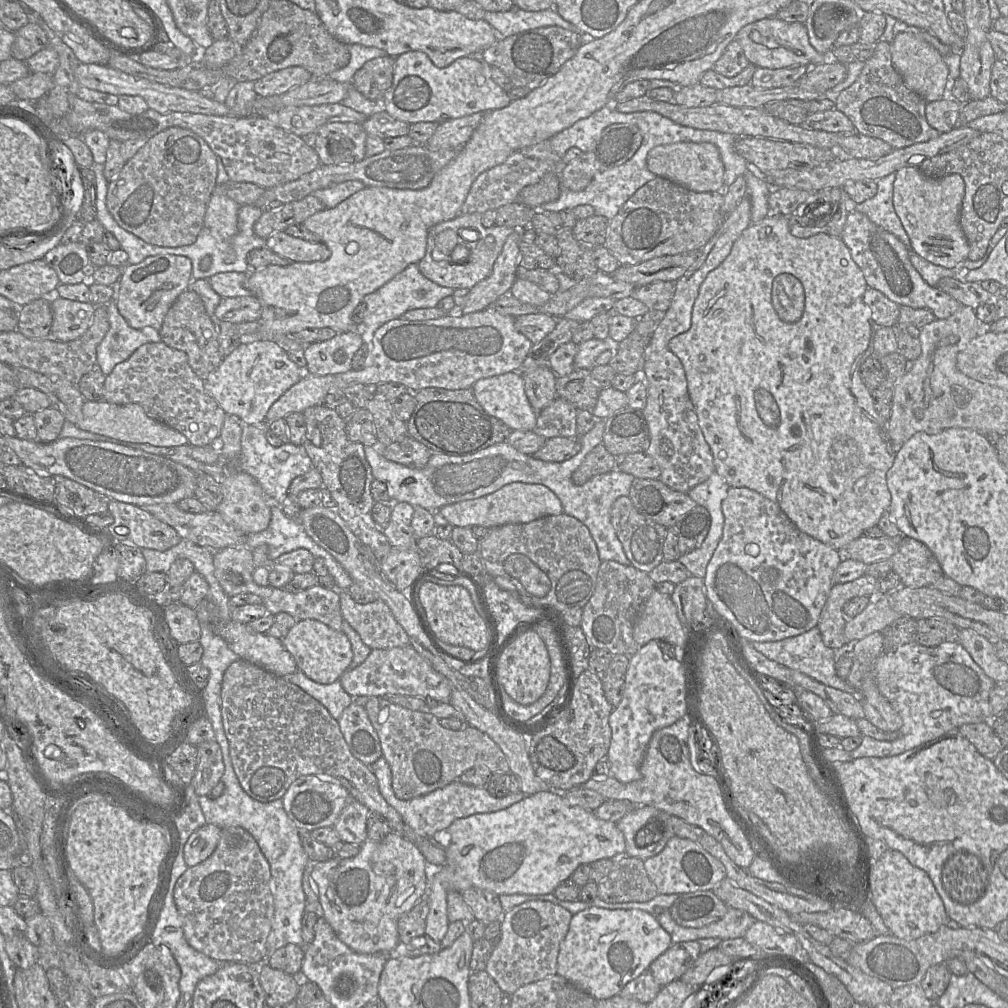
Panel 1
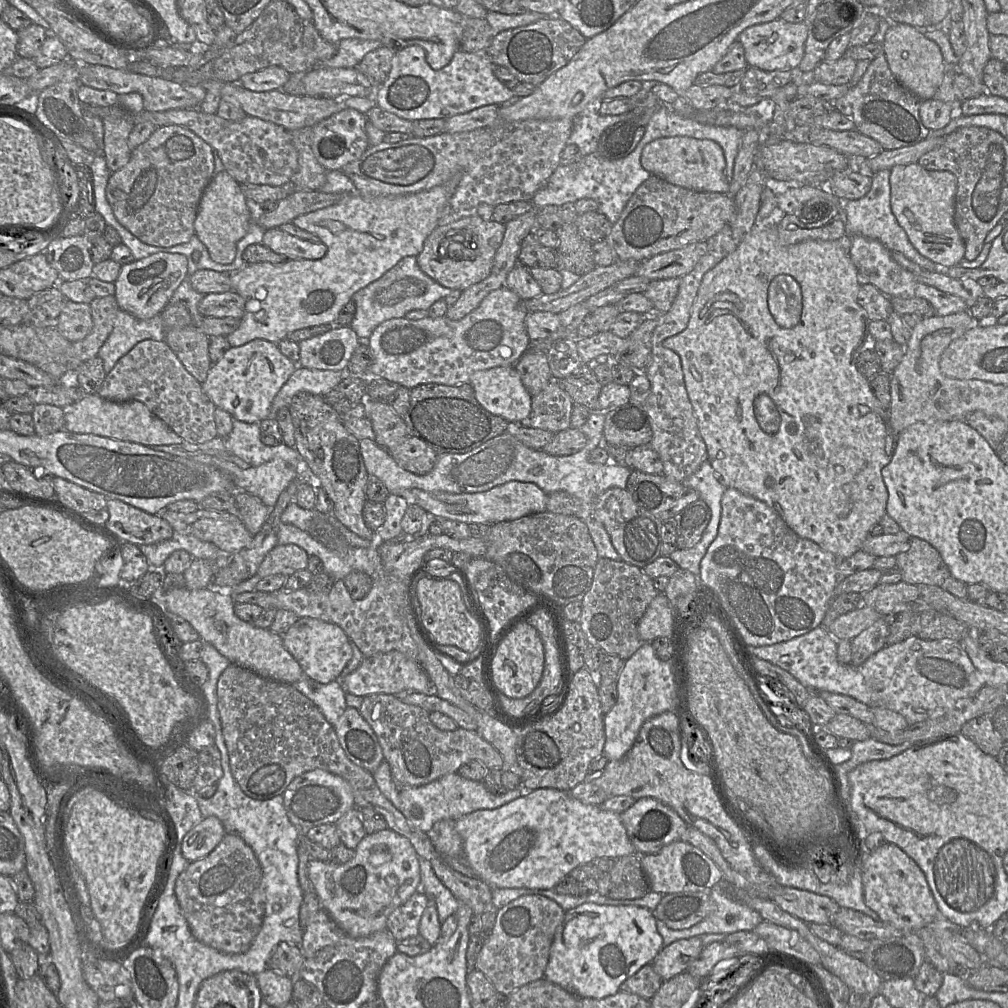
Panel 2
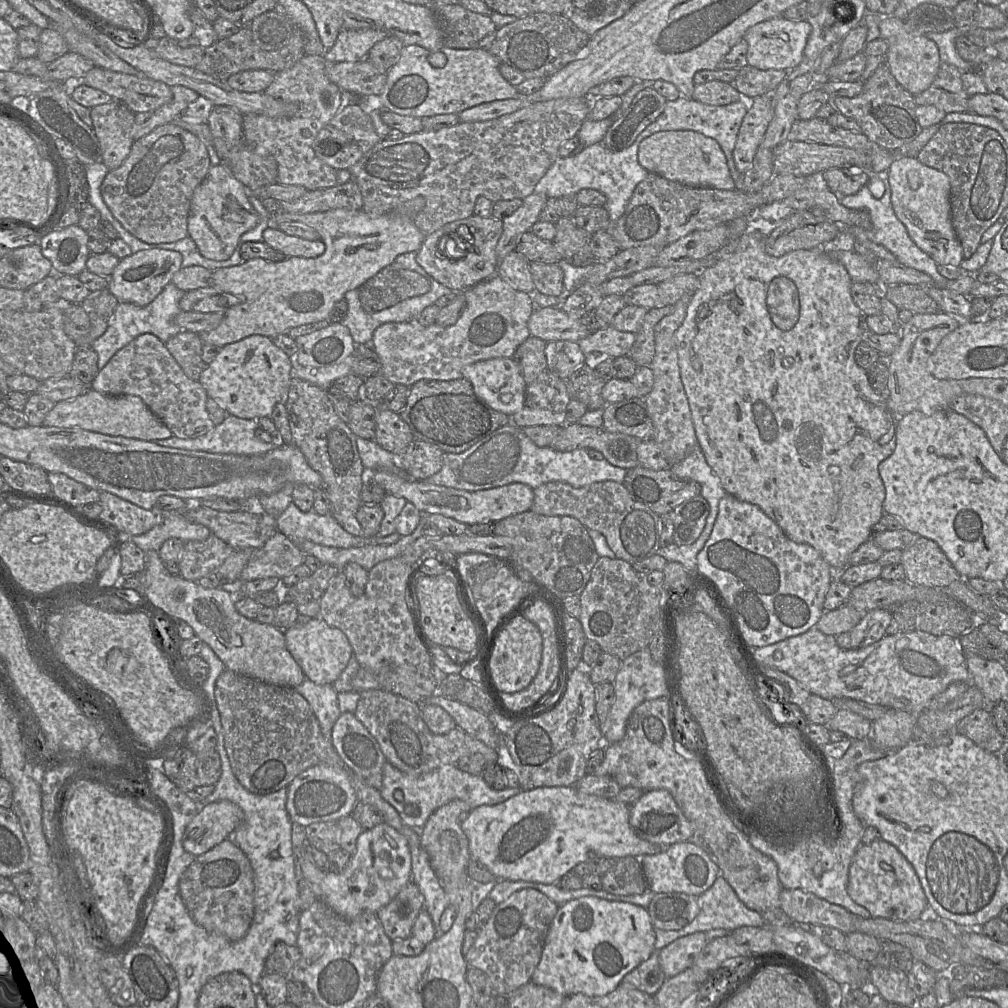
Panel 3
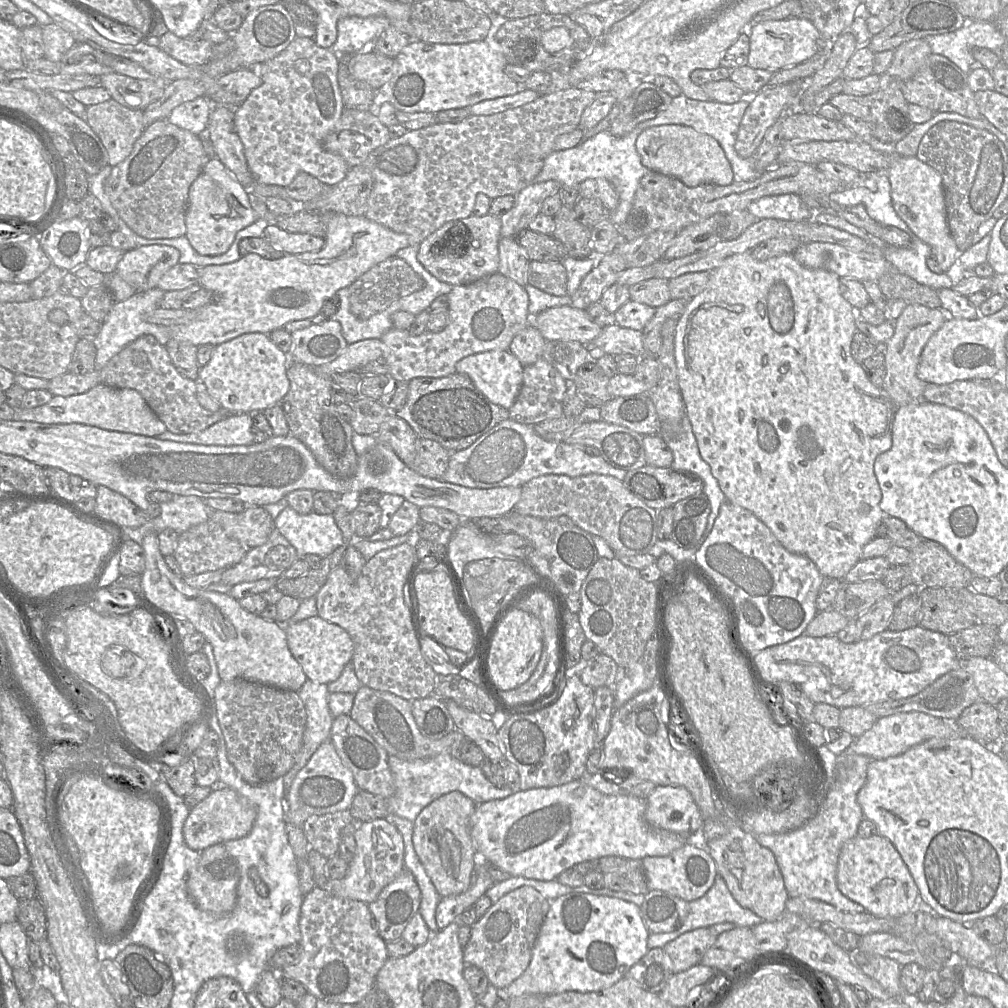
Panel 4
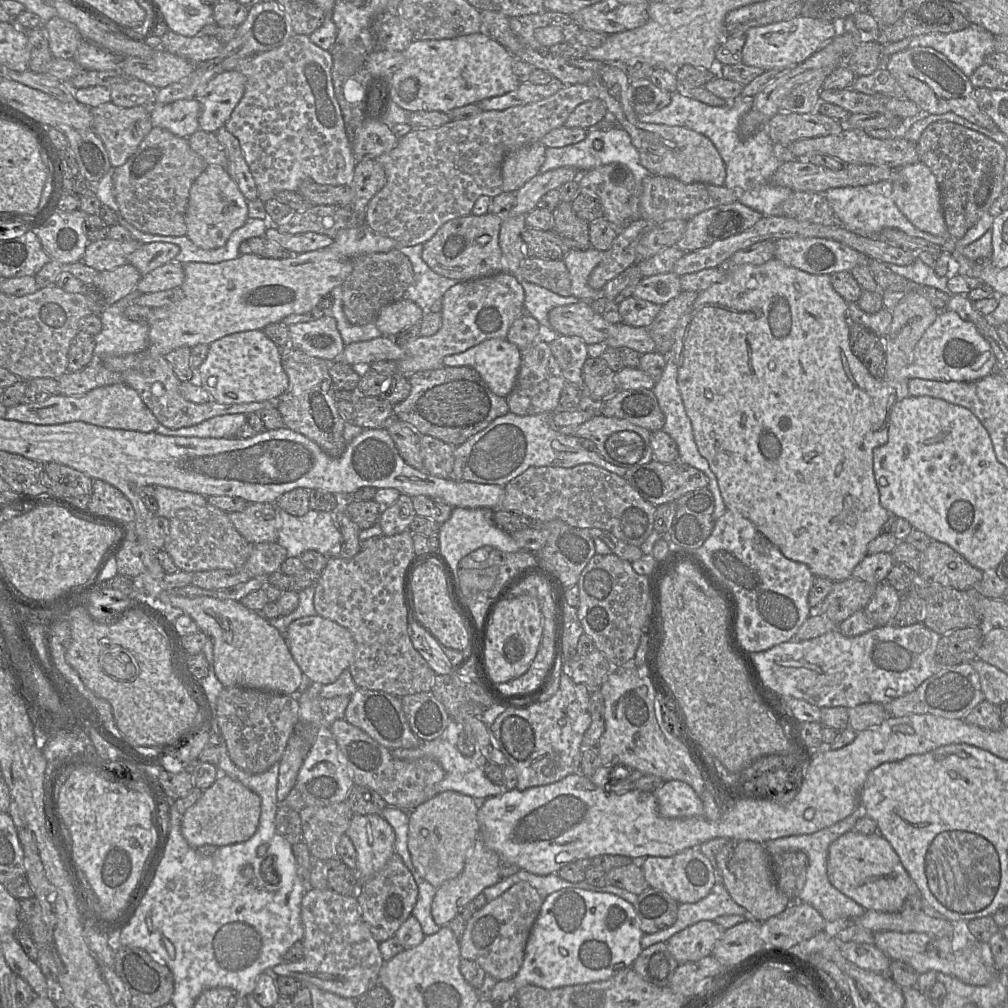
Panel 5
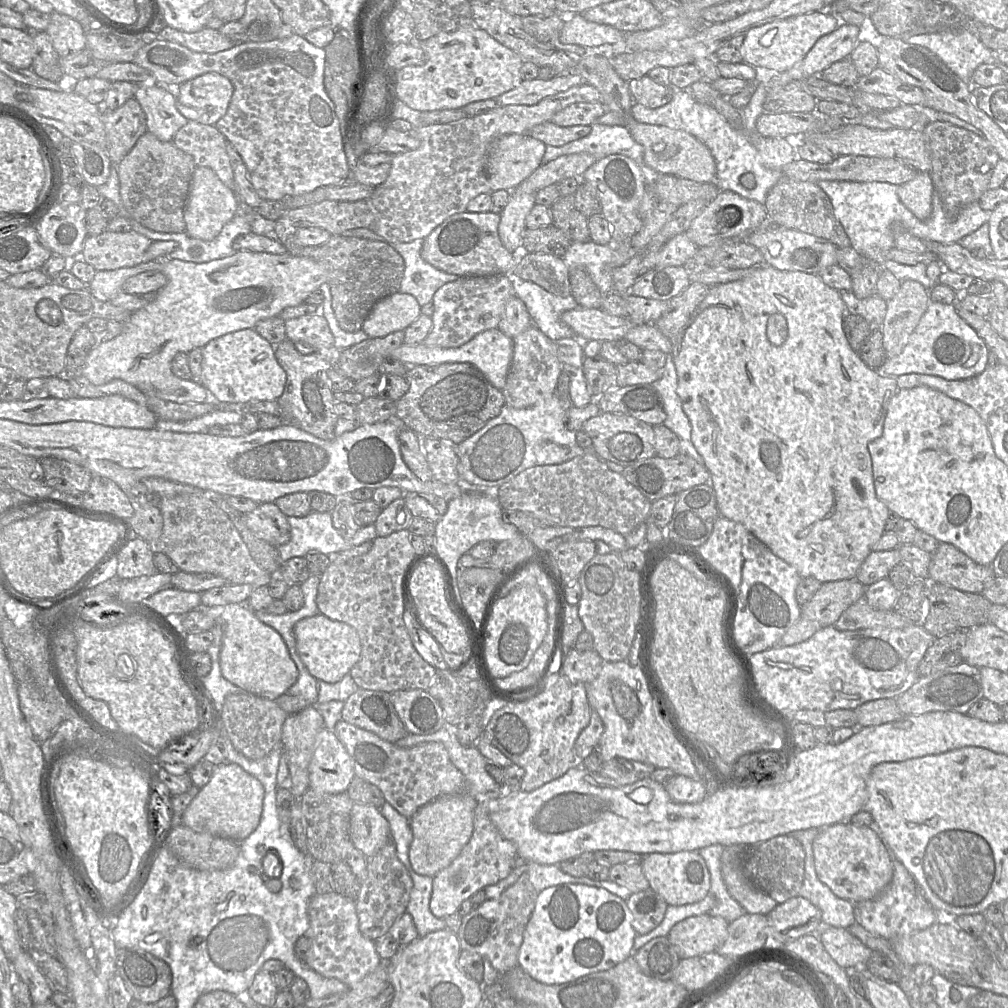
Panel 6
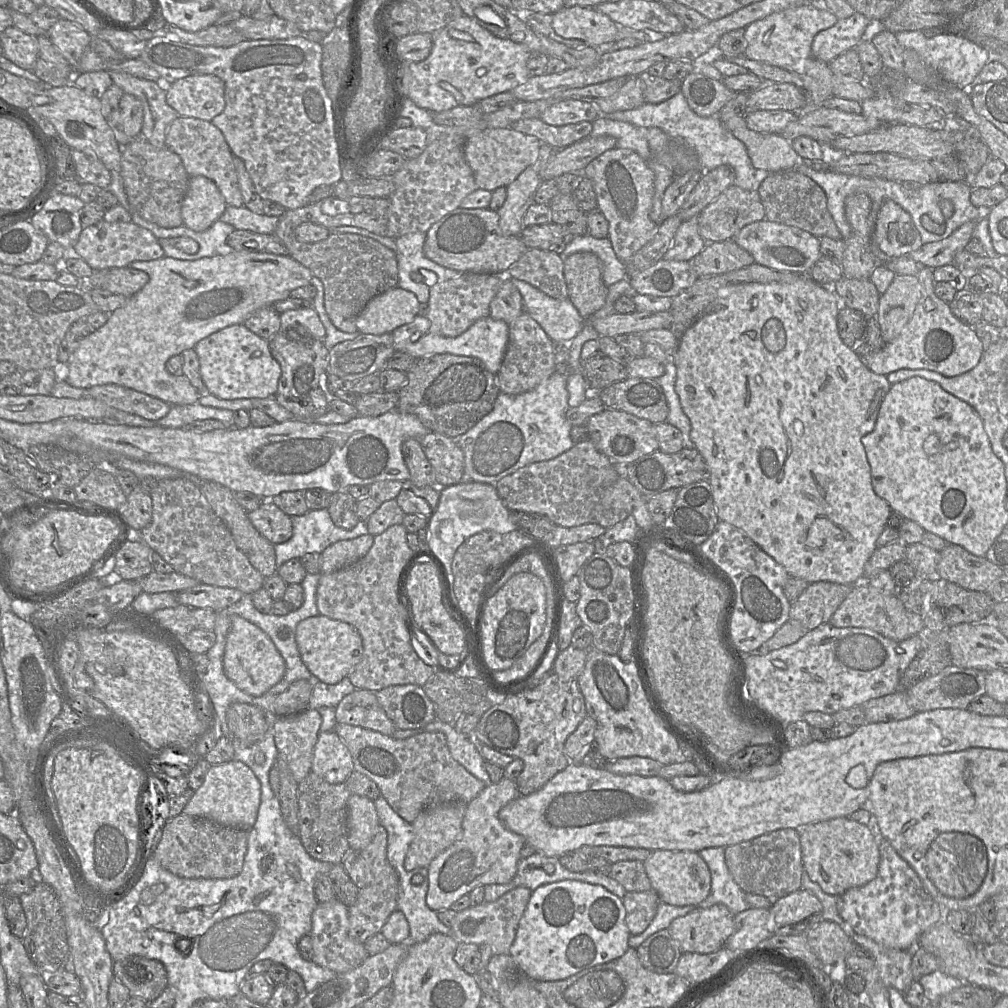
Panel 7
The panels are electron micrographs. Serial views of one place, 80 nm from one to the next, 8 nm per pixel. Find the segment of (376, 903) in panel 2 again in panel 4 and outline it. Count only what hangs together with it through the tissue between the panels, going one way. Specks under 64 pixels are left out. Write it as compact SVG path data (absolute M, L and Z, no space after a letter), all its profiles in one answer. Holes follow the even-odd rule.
M386 818L358 822L354 837L356 852L349 863L347 875L339 880L328 879L321 888L327 889L335 896L369 904L404 870L404 841L396 826Z

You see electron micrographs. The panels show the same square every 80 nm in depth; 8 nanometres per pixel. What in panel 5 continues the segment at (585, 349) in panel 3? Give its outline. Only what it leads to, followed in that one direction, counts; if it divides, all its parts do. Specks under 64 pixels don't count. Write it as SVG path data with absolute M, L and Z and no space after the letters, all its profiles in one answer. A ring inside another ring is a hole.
M622 323L612 324L604 344L615 349L627 347L640 355L656 351L655 342L647 327L634 327Z

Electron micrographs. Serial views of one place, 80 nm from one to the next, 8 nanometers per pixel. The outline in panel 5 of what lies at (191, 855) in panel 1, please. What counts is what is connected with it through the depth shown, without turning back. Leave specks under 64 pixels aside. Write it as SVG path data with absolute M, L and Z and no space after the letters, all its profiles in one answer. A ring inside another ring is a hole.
M221 774L199 800L182 815L182 834L191 847L213 845L217 848L249 840L256 832L261 815L261 798L239 781Z

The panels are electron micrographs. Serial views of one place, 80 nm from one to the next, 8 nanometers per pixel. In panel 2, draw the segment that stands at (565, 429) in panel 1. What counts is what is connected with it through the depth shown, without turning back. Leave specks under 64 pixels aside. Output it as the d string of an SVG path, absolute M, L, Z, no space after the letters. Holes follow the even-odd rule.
M552 379L541 392L532 396L530 414L519 425L553 433L560 432L571 427L570 416L573 404L559 381Z

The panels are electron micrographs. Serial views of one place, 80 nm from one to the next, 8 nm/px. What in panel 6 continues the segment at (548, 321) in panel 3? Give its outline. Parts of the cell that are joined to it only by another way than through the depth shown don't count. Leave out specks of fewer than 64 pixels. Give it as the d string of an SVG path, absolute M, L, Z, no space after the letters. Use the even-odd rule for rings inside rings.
M576 309L561 314L561 321L569 326L582 340L618 341L633 328L628 317L612 316L602 309Z

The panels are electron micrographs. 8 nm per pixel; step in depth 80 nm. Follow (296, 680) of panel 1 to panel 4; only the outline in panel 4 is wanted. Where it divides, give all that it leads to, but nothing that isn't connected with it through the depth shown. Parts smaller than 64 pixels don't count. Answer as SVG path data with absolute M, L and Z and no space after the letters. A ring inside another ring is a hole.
M307 679L297 692L304 703L307 719L302 745L295 755L295 763L283 776L285 805L287 805L290 787L298 772L308 763L317 748L323 742L330 740L334 717L328 706L330 693L327 685Z

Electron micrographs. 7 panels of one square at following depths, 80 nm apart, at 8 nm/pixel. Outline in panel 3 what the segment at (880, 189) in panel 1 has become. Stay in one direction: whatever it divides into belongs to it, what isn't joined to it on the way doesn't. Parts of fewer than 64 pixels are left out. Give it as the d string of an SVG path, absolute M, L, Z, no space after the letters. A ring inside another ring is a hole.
M888 170L875 173L884 183L884 194L880 198L875 198L870 189L865 185L857 193L847 196L840 196L840 203L849 209L863 209L869 214L871 220L870 229L862 229L857 226L850 226L846 232L856 241L871 241L889 250L899 263L904 266L914 268L928 274L938 287L944 287L948 279L938 273L937 263L925 252L923 252L909 237L908 231L903 223L896 217L891 203L891 187L888 181Z

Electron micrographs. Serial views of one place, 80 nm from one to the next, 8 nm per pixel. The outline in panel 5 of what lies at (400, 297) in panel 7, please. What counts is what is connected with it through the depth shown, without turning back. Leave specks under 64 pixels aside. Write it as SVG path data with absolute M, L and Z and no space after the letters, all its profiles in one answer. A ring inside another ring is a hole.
M400 299L383 307L374 322L382 336L395 337L403 329L420 323L426 312L416 303Z

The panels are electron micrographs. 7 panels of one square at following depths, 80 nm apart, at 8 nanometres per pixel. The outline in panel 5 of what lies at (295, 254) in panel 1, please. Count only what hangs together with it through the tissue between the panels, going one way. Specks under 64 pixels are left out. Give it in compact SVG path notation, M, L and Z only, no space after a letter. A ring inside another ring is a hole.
M269 225L266 228L264 236L284 248L288 253L314 251L325 248L332 243L332 238L327 235L315 232L285 234L281 233L274 225Z

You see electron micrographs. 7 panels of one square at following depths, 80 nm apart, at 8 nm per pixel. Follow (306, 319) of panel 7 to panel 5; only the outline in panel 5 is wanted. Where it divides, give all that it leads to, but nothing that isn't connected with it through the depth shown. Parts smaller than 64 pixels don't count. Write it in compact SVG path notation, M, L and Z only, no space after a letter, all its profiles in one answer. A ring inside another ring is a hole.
M331 316L292 324L288 331L292 348L328 362L336 360L345 348L336 320Z

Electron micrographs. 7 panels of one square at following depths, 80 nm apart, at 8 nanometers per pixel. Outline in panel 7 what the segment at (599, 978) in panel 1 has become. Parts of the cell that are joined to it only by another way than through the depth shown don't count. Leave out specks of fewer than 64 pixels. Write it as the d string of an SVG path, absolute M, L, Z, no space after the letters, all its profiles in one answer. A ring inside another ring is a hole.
M562 880L543 884L531 892L509 955L531 980L563 980L584 968L603 964L622 956L629 948L630 935L625 923L622 899L600 885L577 880Z

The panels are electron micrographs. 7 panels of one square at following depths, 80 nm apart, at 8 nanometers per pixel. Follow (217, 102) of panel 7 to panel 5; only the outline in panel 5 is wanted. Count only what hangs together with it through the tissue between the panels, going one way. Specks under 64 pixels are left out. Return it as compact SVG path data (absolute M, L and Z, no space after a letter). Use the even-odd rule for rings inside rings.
M236 70L225 71L201 87L195 99L200 103L199 127L215 133L229 119L243 97L246 78Z

